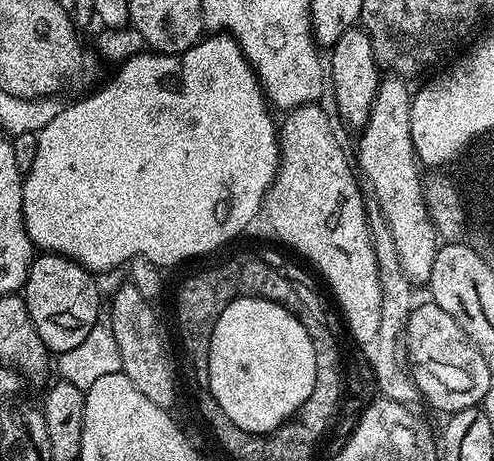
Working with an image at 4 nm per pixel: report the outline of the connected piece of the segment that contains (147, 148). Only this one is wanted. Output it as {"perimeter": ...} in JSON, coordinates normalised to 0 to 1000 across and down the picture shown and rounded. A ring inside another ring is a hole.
{"perimeter":[[[435,72],[423,80],[429,85],[419,82],[405,82],[362,119],[287,115],[243,134],[241,156],[194,206],[176,206],[154,223],[138,221],[128,241],[75,289],[75,341],[67,341],[67,358],[47,382],[47,486],[65,529],[81,547],[140,557],[186,592],[225,588],[247,570],[249,577],[263,573],[279,553],[310,566],[324,584],[340,584],[352,570],[370,570],[377,562],[395,562],[455,534],[514,479],[522,458],[526,464],[540,412],[565,373],[561,267],[549,260],[551,234],[532,182],[516,165],[508,134],[496,126],[480,89],[457,72]]]}

